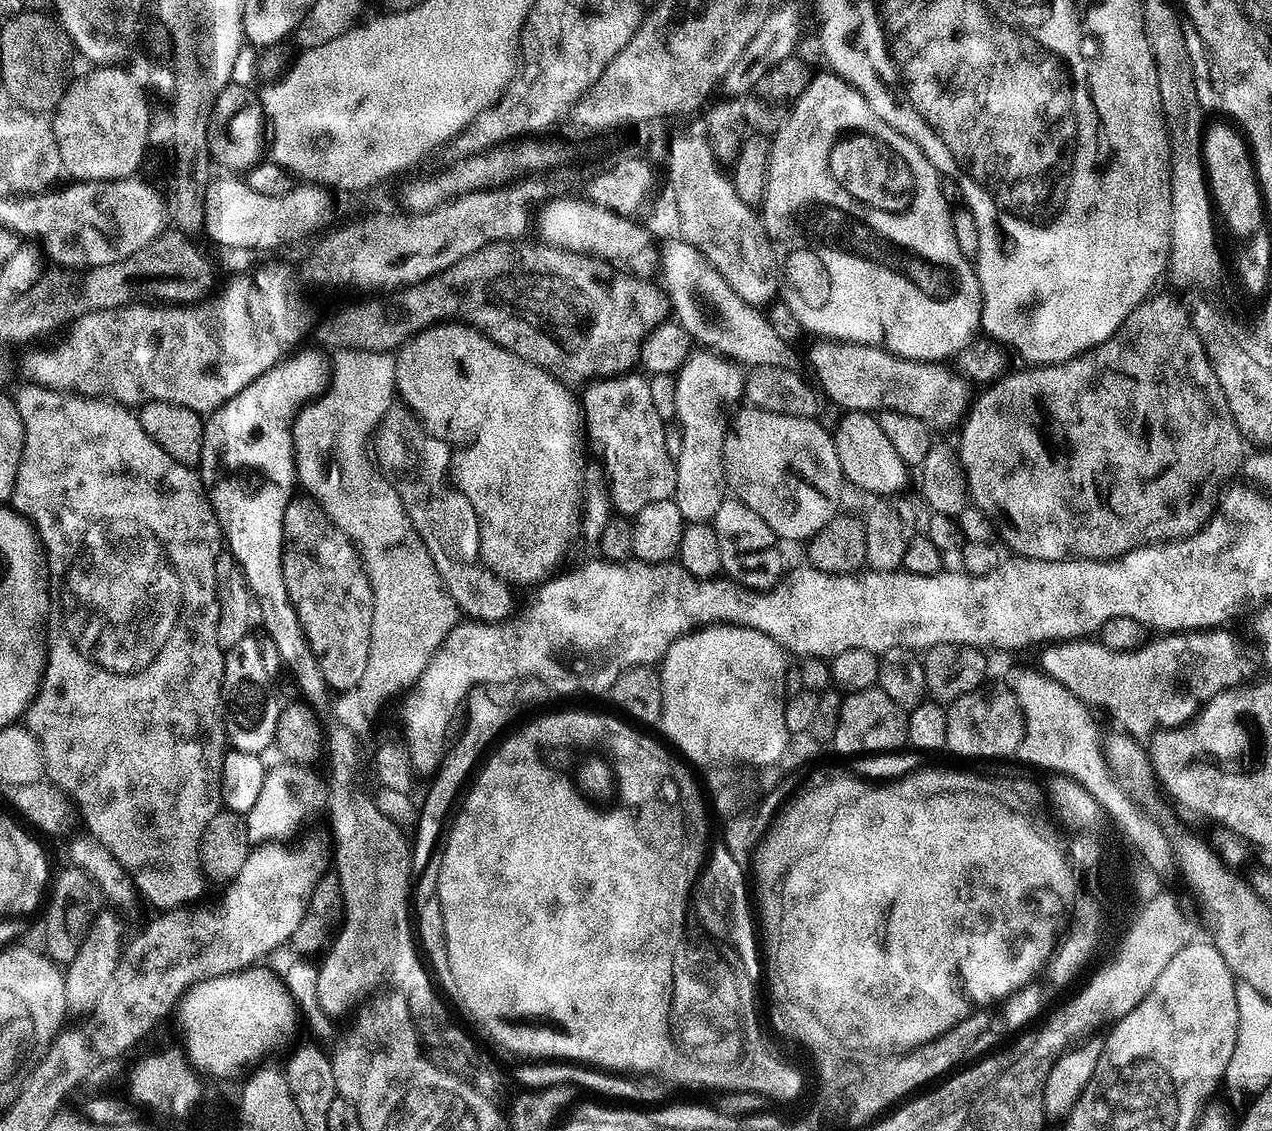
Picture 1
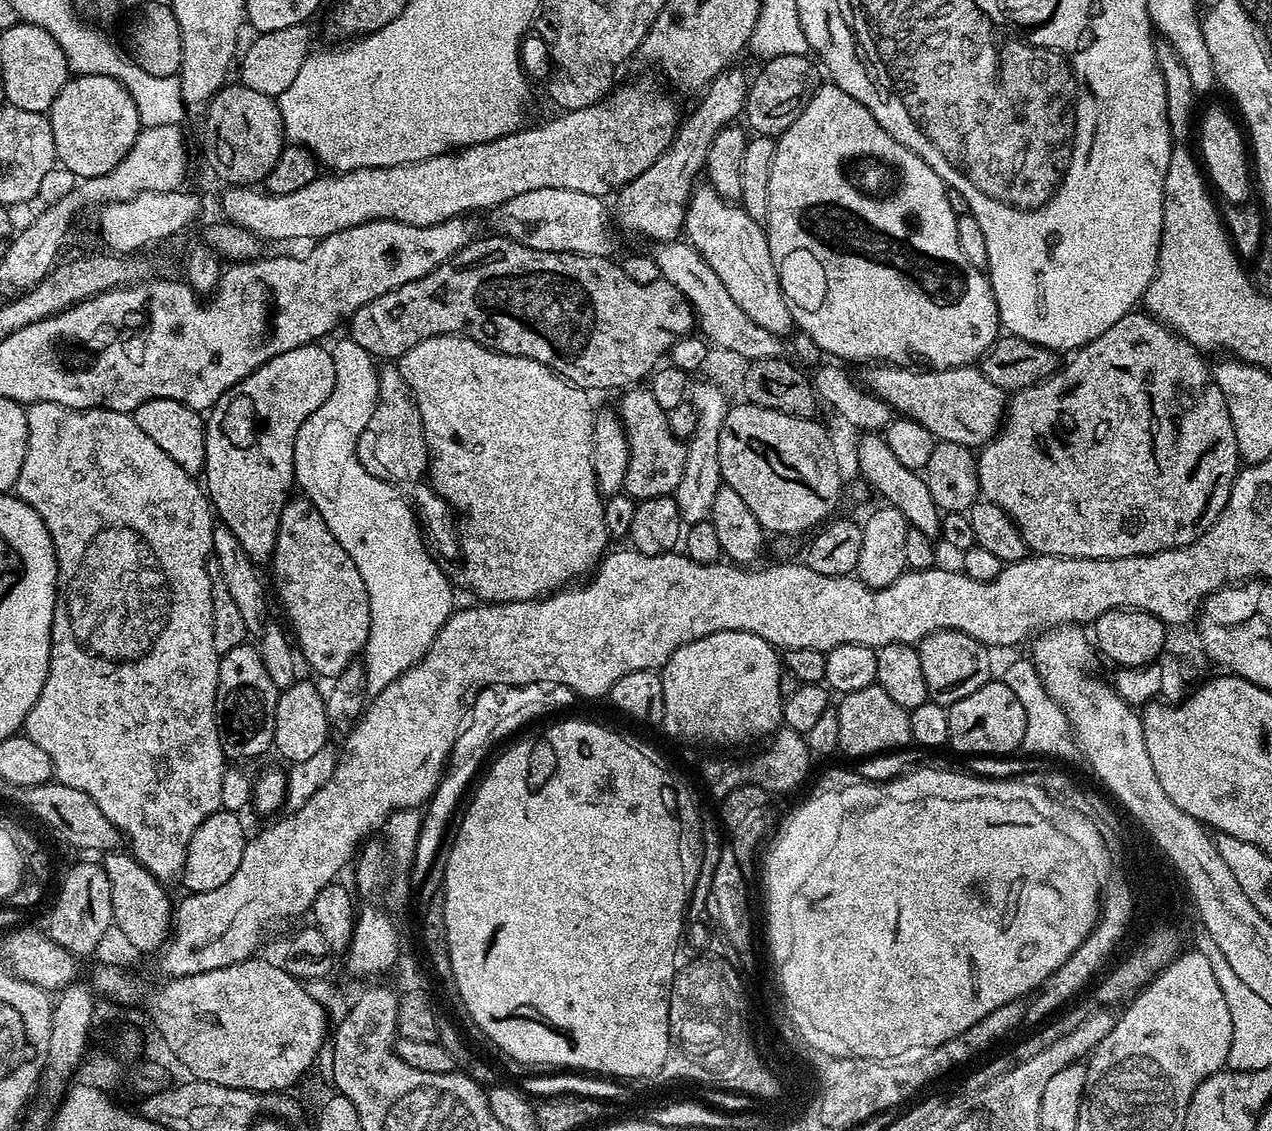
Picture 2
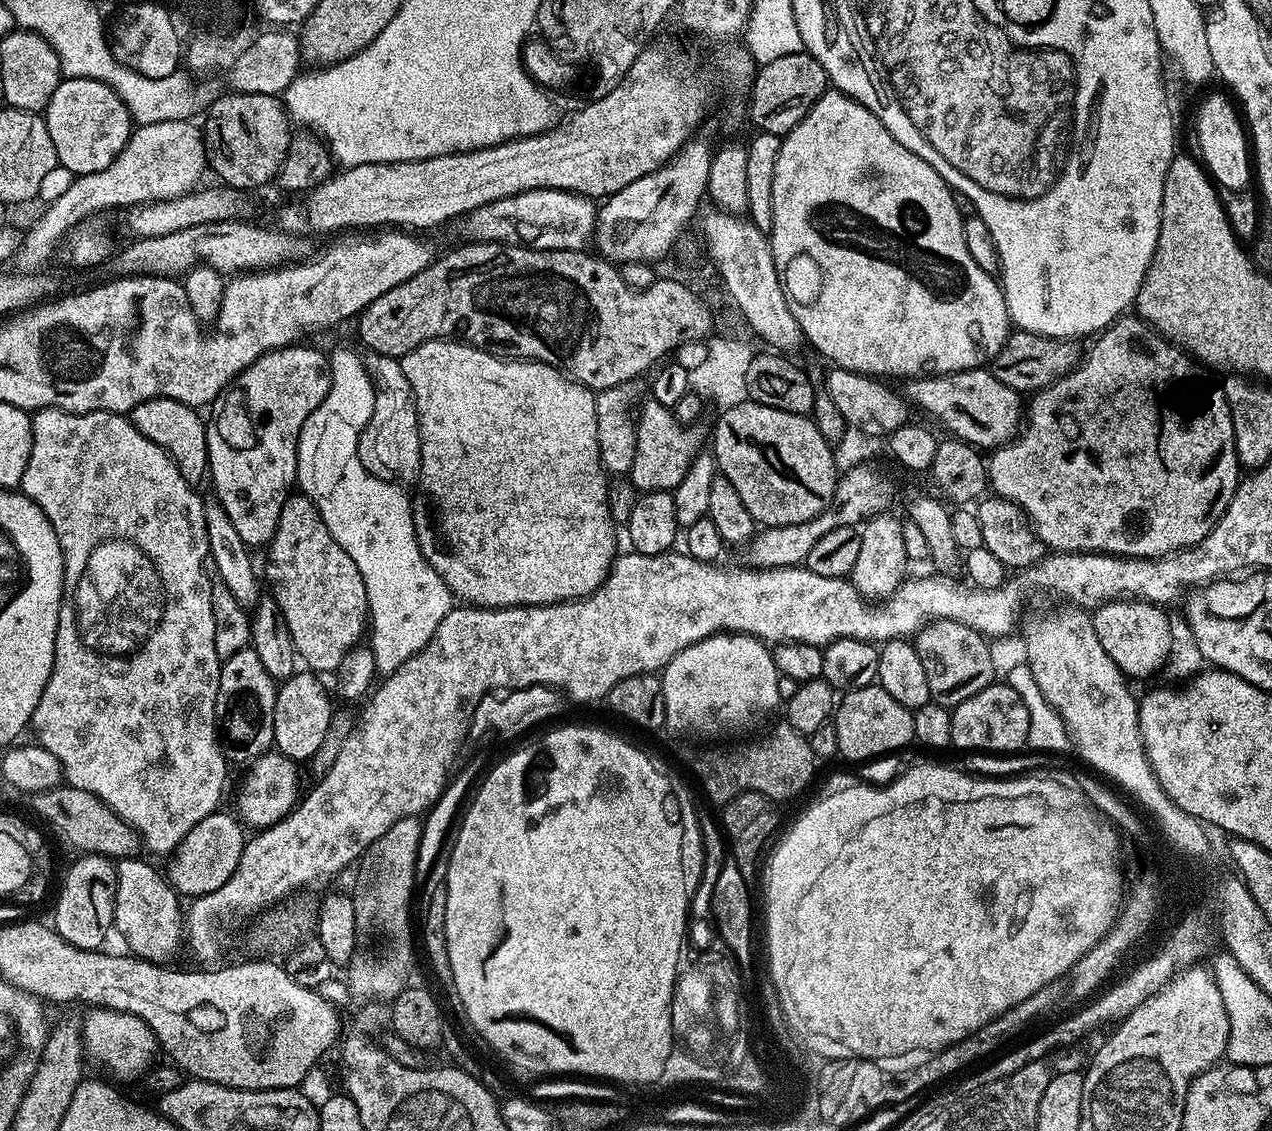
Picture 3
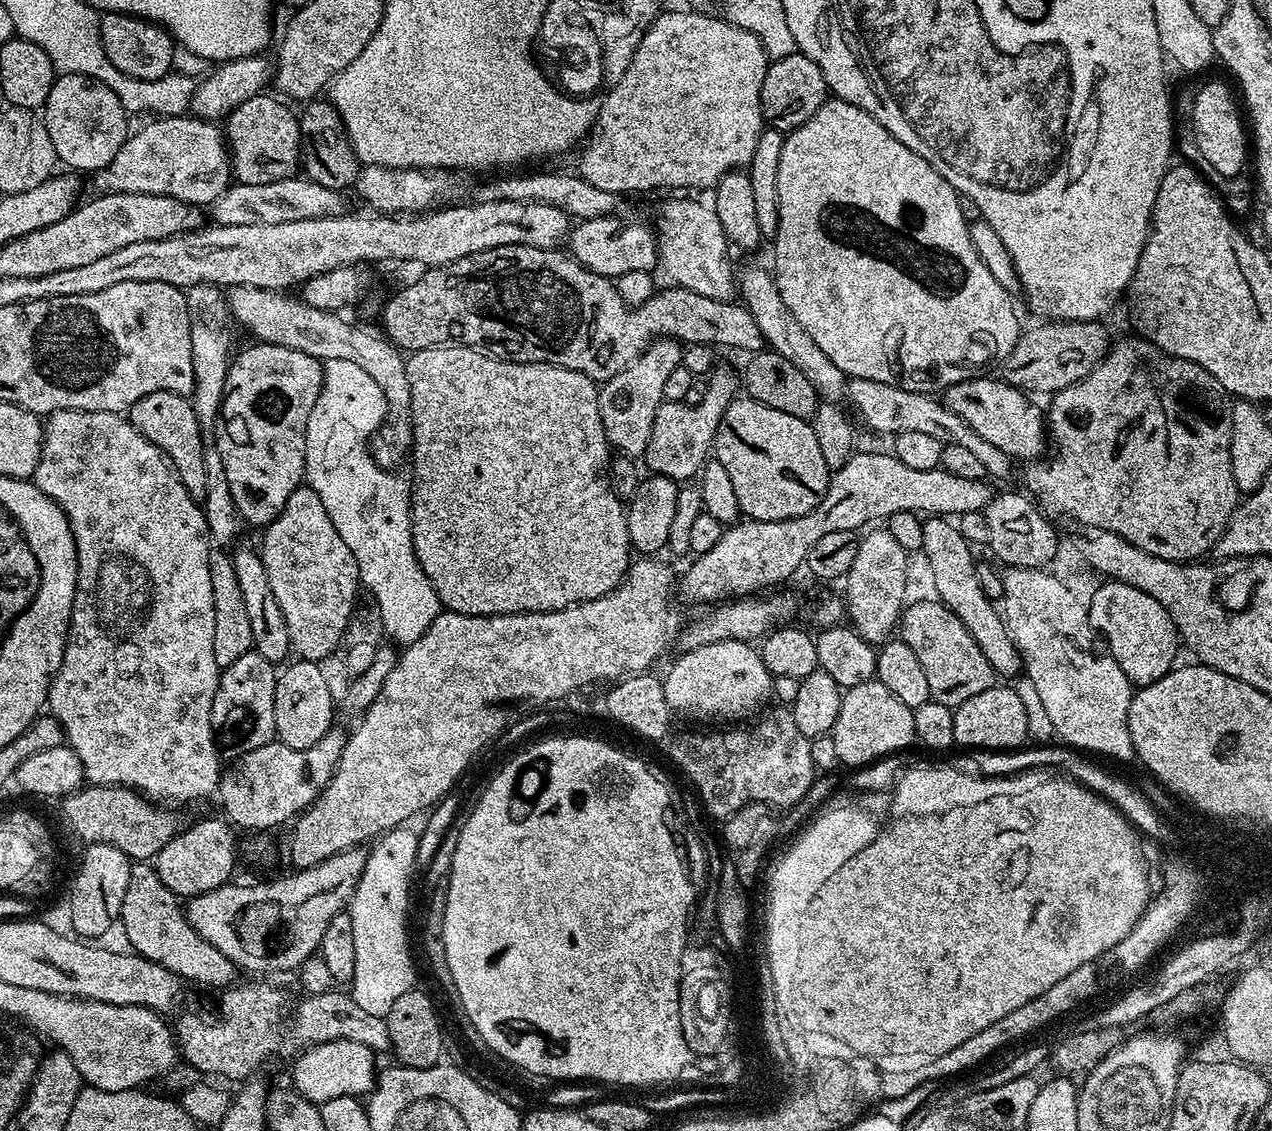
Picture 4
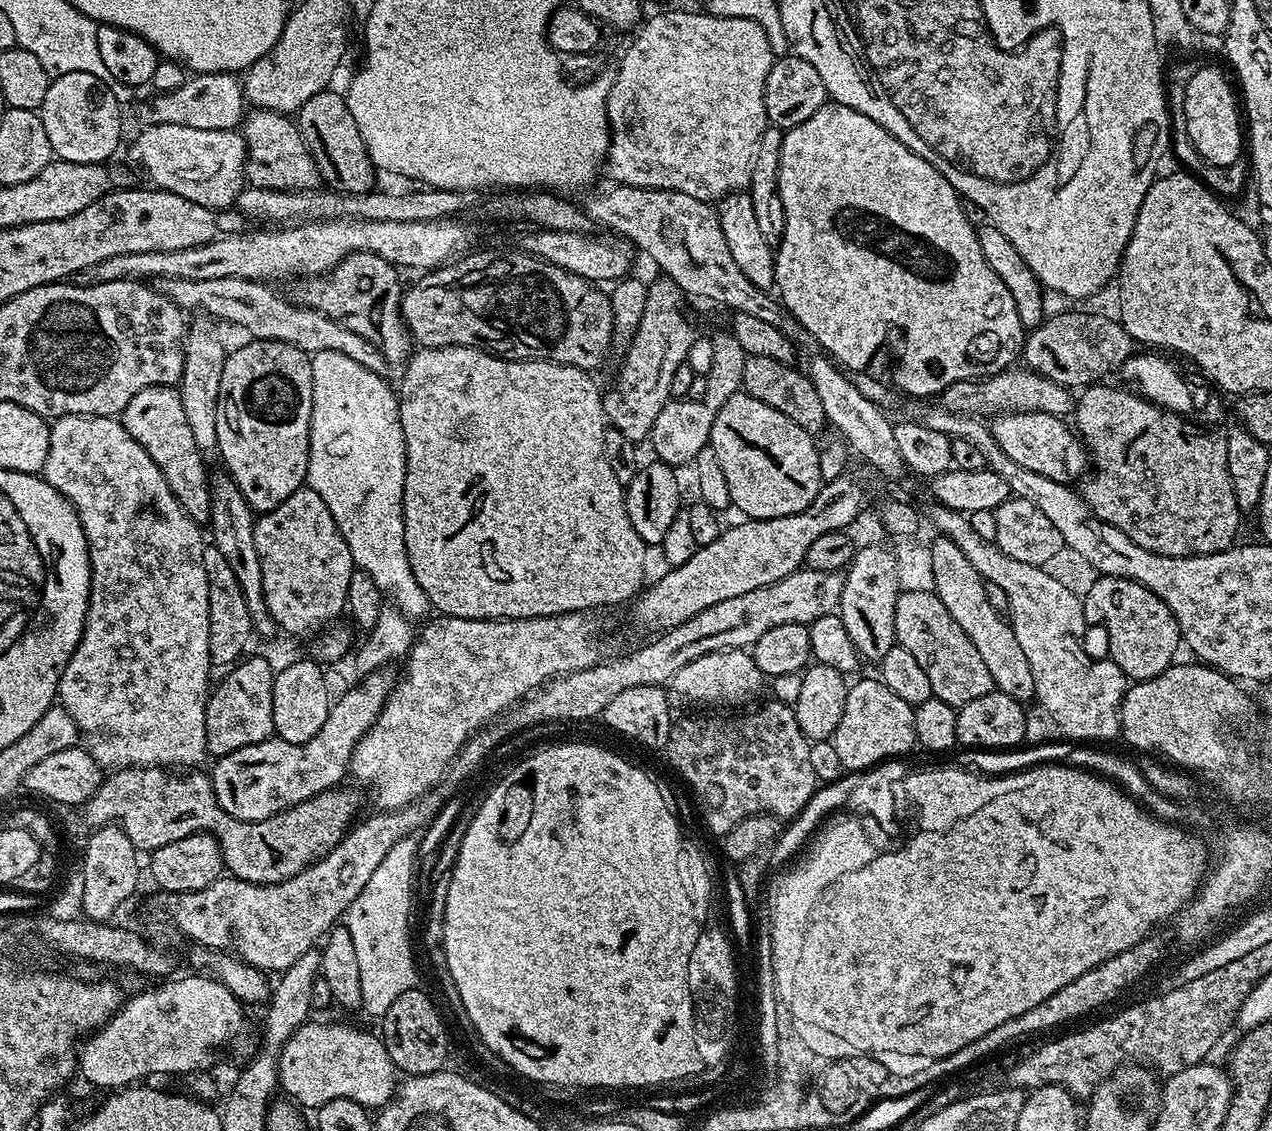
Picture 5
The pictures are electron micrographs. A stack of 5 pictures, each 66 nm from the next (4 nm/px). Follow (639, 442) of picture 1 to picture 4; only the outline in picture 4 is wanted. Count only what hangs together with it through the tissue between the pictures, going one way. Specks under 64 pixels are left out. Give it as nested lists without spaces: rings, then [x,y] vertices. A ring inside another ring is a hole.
[[[717,367],[715,371],[707,377],[706,383],[708,389],[704,396],[699,397],[695,402],[665,402],[661,404],[657,416],[654,418],[653,429],[650,431],[648,448],[645,450],[642,460],[648,463],[648,472],[665,476],[677,482],[688,482],[688,480],[697,475],[703,469],[705,460],[709,459],[716,442],[716,431],[722,422],[722,414],[737,399],[736,384],[738,388],[738,376],[726,369]]]

